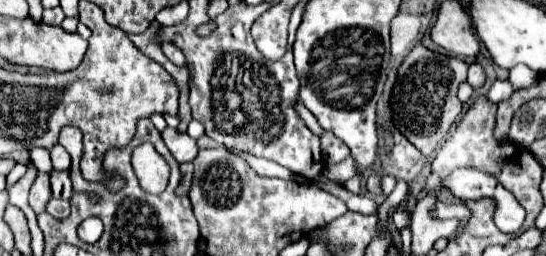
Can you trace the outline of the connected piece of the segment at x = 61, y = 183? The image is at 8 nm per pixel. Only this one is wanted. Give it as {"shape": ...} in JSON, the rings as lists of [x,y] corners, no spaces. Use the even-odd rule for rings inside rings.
{"shape":[[[53,171],[51,173],[51,189],[53,189],[55,199],[67,199],[69,201],[75,193],[71,187],[69,171]]]}

